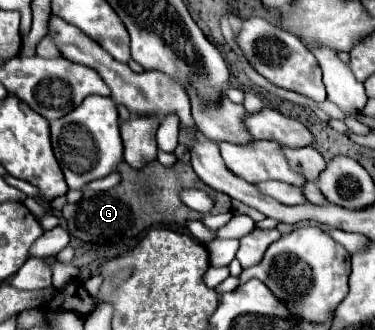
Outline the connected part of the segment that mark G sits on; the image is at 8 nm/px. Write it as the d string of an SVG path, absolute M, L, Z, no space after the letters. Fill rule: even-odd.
M158 160L150 162L142 170L132 170L126 162L118 164L118 172L122 174L122 182L108 190L108 192L92 192L84 190L84 196L76 204L66 204L62 208L62 218L66 222L68 234L92 248L116 248L116 246L130 246L130 240L138 238L140 232L150 228L152 224L178 224L184 226L188 220L202 220L204 214L190 210L182 200L180 192L186 188L198 188L208 192L214 198L214 208L210 214L230 212L230 198L226 194L214 192L212 188L204 186L200 178L194 174L190 164L178 162L172 168L162 166ZM148 188L158 188L158 196L148 192Z

